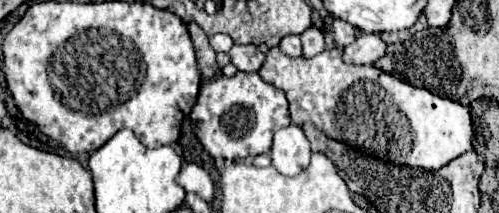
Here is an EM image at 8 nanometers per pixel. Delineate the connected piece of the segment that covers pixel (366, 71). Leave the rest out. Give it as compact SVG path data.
M339 18L333 20L333 28L335 46L331 50L323 50L315 58L289 58L279 48L271 48L259 68L265 82L285 92L293 124L311 122L329 138L355 150L425 170L439 170L473 148L473 124L465 106L411 86L375 66L345 64L341 54L357 36L357 28Z

